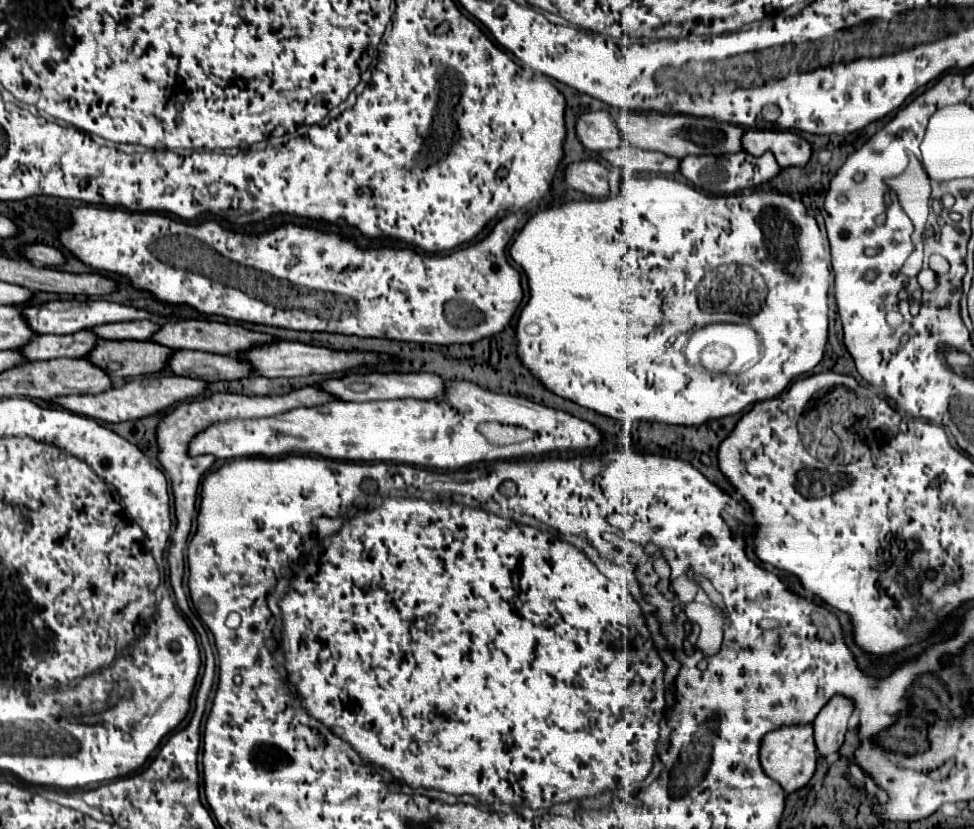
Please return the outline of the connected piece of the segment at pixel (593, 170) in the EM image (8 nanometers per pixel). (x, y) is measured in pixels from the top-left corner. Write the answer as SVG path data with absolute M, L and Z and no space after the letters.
M576 161L566 167L564 181L566 185L590 195L590 197L608 197L610 191L610 171L598 161Z

